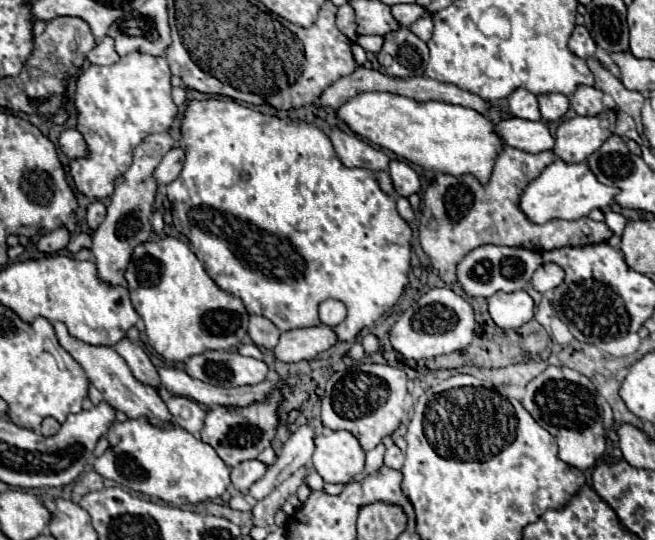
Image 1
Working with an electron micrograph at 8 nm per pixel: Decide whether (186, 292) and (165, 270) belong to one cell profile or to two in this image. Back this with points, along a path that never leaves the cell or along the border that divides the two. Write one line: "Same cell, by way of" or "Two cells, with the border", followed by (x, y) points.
Same cell, by way of (187, 276)

